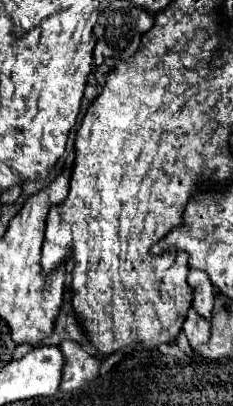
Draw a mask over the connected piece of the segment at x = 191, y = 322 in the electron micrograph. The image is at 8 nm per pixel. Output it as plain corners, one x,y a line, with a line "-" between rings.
190,306
182,330
184,330
186,336
188,336
190,346
198,346
198,344
208,342
208,336
210,336
210,322
208,322
206,318
196,316
194,310
192,310
192,306

